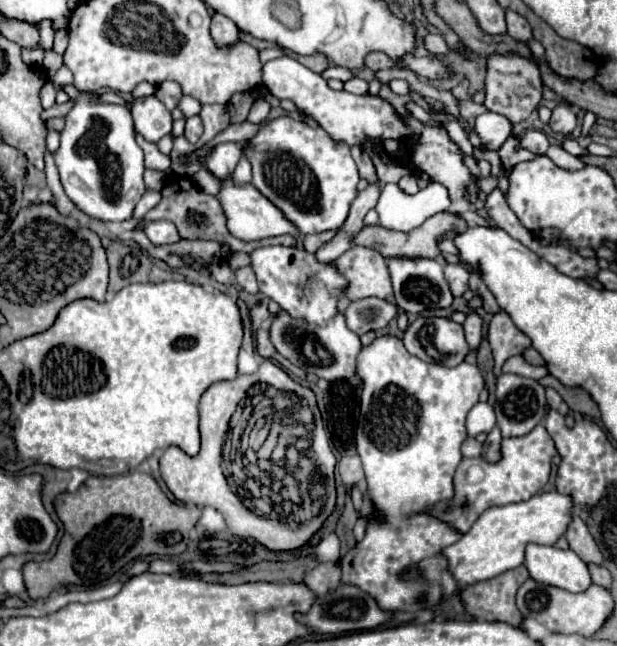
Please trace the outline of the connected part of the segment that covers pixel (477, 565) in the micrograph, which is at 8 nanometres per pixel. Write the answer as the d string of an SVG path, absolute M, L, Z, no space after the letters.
M557 490L539 492L529 500L495 506L483 512L483 516L473 524L473 528L461 536L455 544L445 548L445 556L449 560L451 572L461 588L495 578L511 568L517 568L525 560L527 544L549 544L565 536L571 520L573 520L575 502L567 494L559 494Z

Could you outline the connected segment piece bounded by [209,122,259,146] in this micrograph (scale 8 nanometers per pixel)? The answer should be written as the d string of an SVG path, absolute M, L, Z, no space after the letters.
M241 122L241 124L229 124L223 132L219 132L209 144L221 144L221 142L243 142L251 136L255 136L255 132L259 130L257 124L251 122Z

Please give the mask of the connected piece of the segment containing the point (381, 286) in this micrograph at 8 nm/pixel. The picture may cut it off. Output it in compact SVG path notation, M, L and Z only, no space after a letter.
M353 246L335 260L335 266L349 280L349 288L345 292L349 300L361 300L369 296L389 298L393 294L387 258L373 248Z

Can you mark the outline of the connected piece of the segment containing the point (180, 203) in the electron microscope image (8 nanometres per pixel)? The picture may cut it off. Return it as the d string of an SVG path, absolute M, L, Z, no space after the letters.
M169 176L167 178L167 184L175 184L175 188L183 188L183 190L173 190L169 194L165 194L165 188L161 192L161 202L149 210L149 214L145 216L145 222L157 222L157 220L169 220L177 226L179 230L179 236L181 238L189 238L189 240L215 240L219 244L227 244L231 248L231 252L253 252L255 248L261 248L261 246L295 246L295 238L291 236L279 236L279 238L269 238L269 240L261 240L261 242L243 242L243 240L237 240L235 236L231 236L227 232L227 216L223 216L223 208L219 208L219 200L215 200L213 196L201 192L199 188L193 186L191 178L185 178L185 176Z

